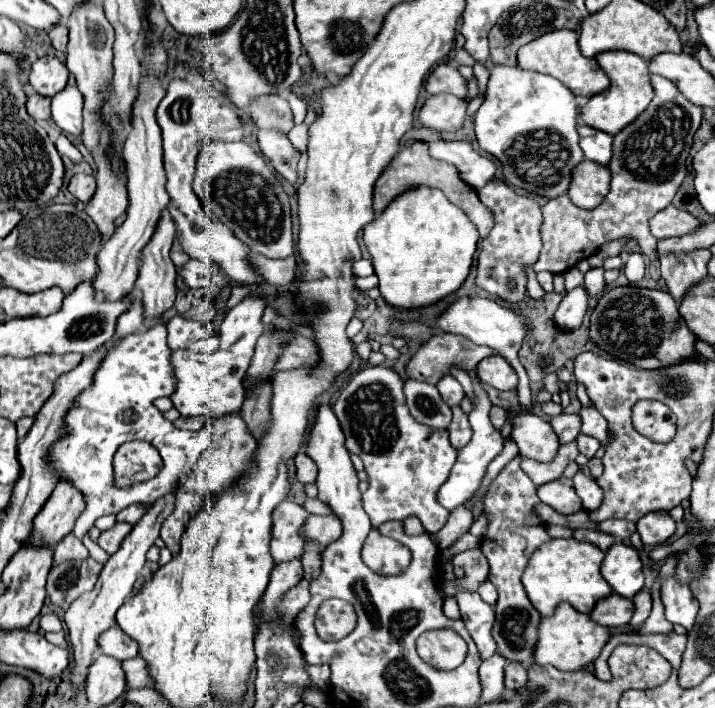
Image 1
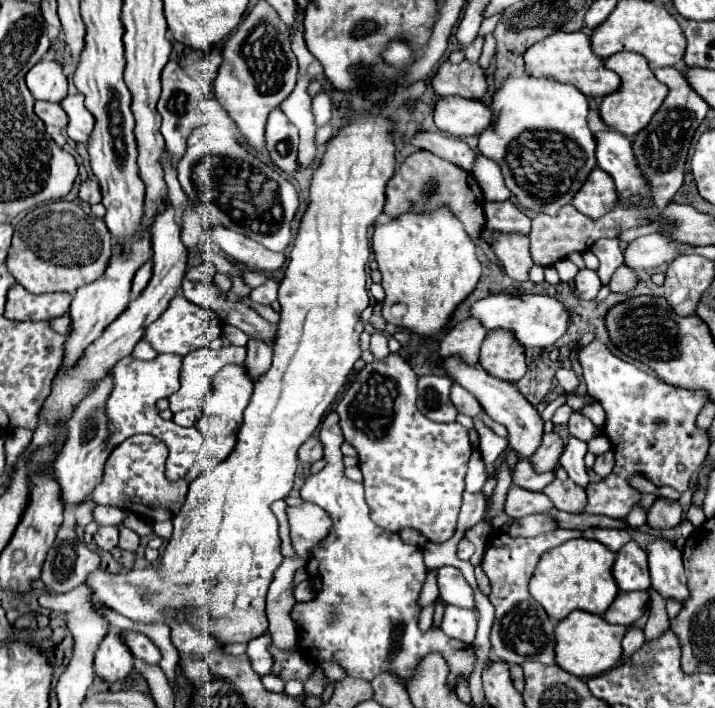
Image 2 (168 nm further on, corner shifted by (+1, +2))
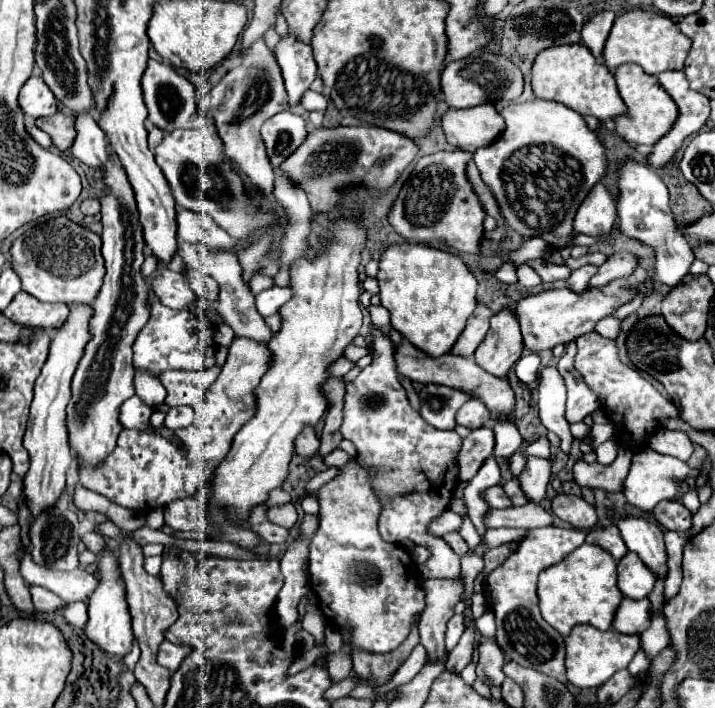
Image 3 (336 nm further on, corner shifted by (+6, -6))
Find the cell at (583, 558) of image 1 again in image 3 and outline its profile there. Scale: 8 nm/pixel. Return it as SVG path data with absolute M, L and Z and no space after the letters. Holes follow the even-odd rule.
M583 544L573 550L563 562L545 568L539 574L537 594L545 622L549 622L563 636L567 636L577 624L589 624L597 630L609 630L623 600L623 594L617 588L617 564L613 556L601 546L593 544Z

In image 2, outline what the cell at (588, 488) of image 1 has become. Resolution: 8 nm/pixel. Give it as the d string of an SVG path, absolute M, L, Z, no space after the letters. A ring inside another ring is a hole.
M568 438L566 450L560 456L560 466L568 472L570 480L582 488L588 486L588 470L584 466L584 454L588 452L584 442L578 442L576 438Z

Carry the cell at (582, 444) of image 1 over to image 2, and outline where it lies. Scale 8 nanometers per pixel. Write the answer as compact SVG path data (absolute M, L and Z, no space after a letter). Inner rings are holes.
M572 412L568 424L570 424L570 436L574 436L582 442L590 442L592 438L600 436L600 430L586 416L582 416L580 412Z

